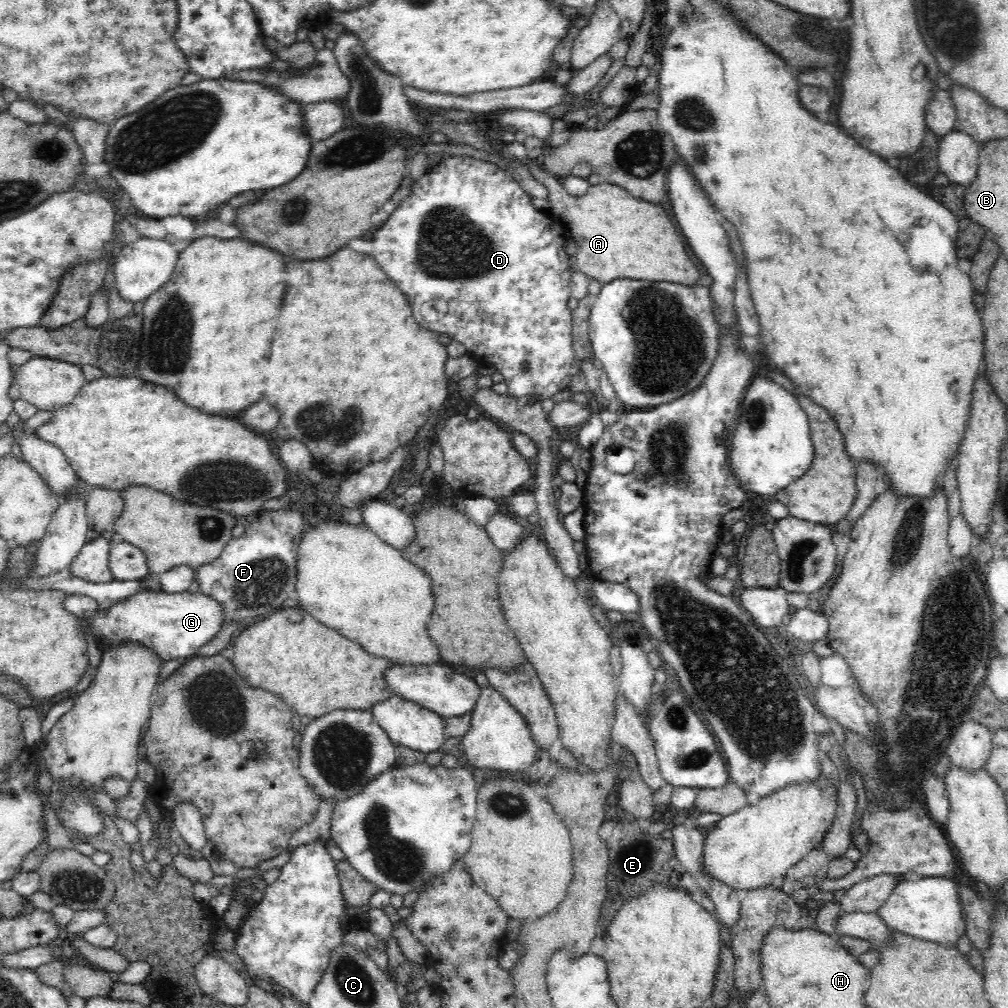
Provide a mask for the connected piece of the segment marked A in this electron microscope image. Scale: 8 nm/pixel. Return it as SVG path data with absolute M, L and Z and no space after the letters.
M529 166L529 171L549 190L550 214L557 216L568 237L576 243L576 268L590 280L597 280L600 285L614 279L638 279L692 287L700 278L662 206L637 199L621 186L604 180L589 185L582 196L572 196L561 180L548 171L536 166Z

